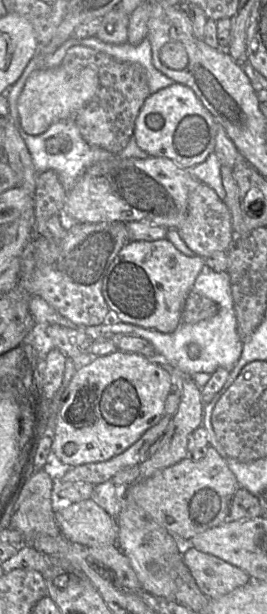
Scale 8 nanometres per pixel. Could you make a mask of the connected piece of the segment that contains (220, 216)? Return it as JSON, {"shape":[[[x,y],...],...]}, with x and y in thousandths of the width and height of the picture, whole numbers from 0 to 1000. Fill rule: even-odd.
{"shape":[[[745,296],[708,319],[700,357],[667,373],[697,399],[742,417],[772,420],[805,410],[850,410],[873,393],[869,352],[854,337],[779,301]]]}

